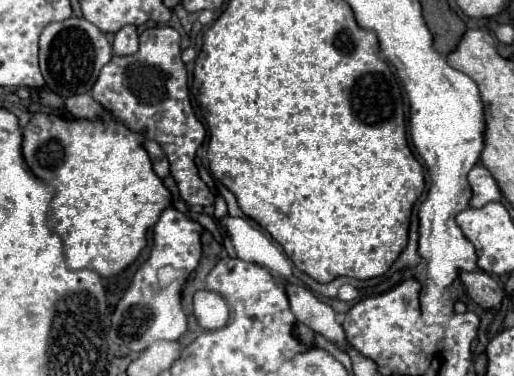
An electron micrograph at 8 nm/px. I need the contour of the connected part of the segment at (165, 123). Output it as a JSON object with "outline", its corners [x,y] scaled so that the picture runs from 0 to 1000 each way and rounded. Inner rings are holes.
{"outline":[[[292,72],[272,93],[272,130],[261,146],[218,146],[214,168],[206,168],[179,231],[179,258],[206,290],[214,295],[226,316],[245,327],[257,348],[280,348],[288,370],[323,386],[315,391],[319,407],[327,412],[335,471],[346,487],[350,524],[366,545],[412,545],[416,519],[401,497],[401,487],[385,465],[385,439],[377,434],[381,423],[381,396],[393,386],[401,364],[397,332],[381,316],[374,279],[370,279],[370,253],[366,253],[366,194],[362,173],[350,157],[350,93],[339,72]]]}

